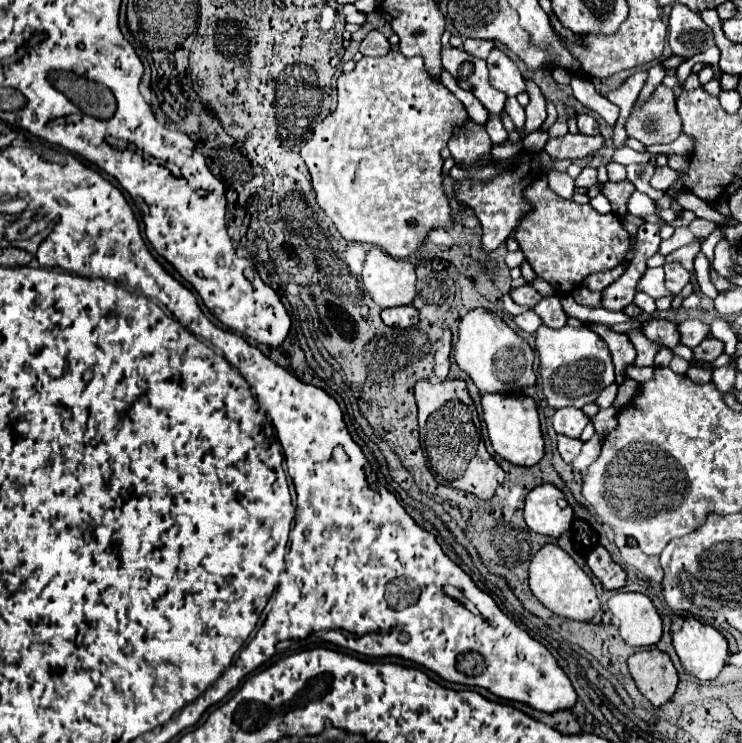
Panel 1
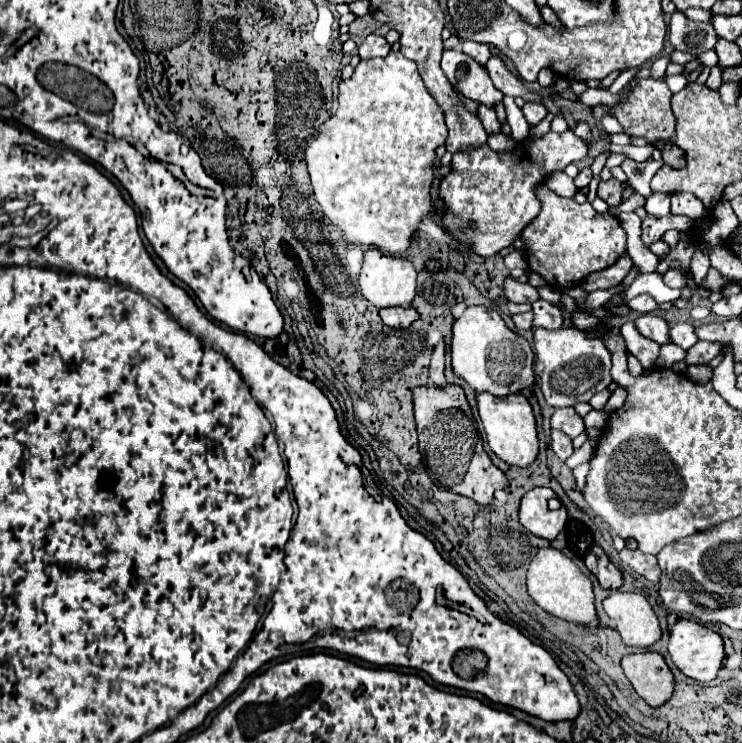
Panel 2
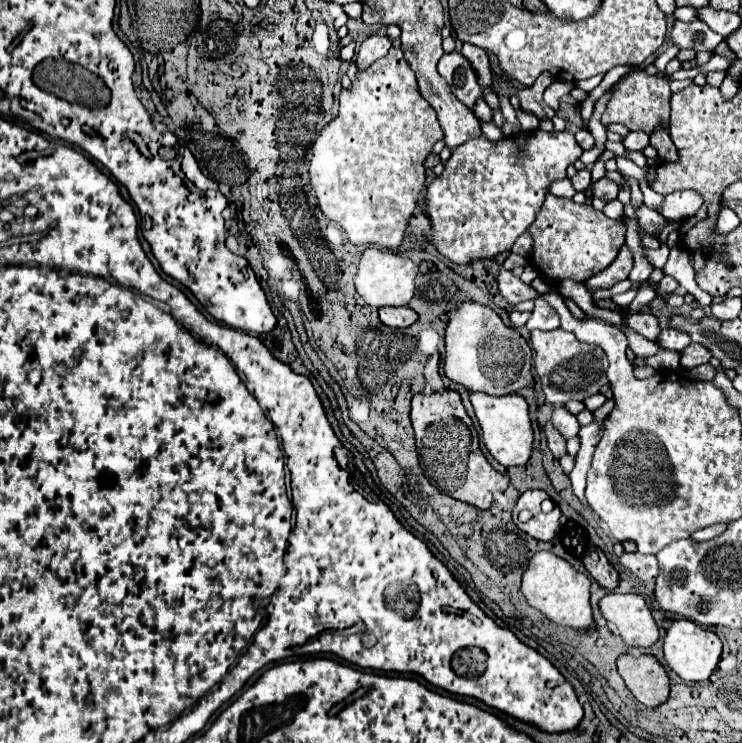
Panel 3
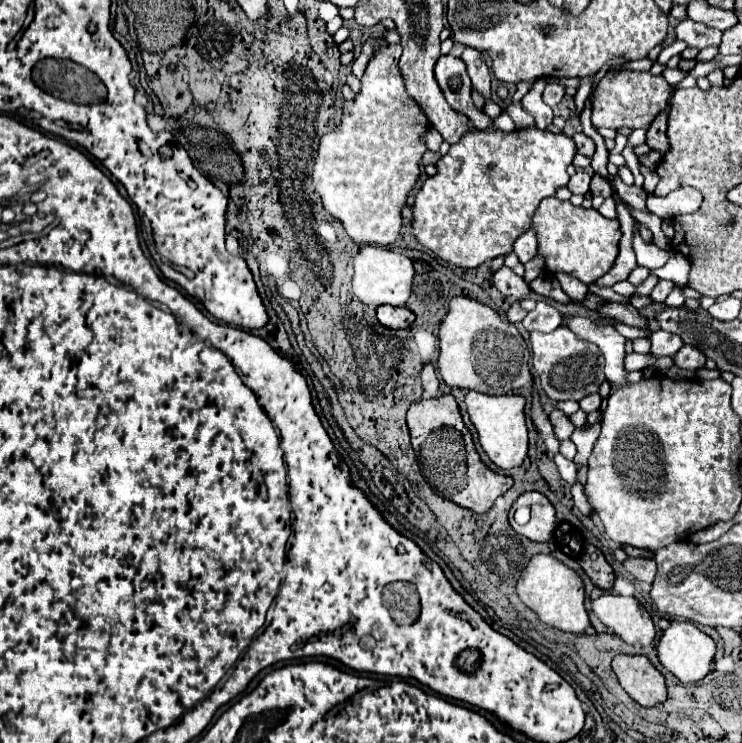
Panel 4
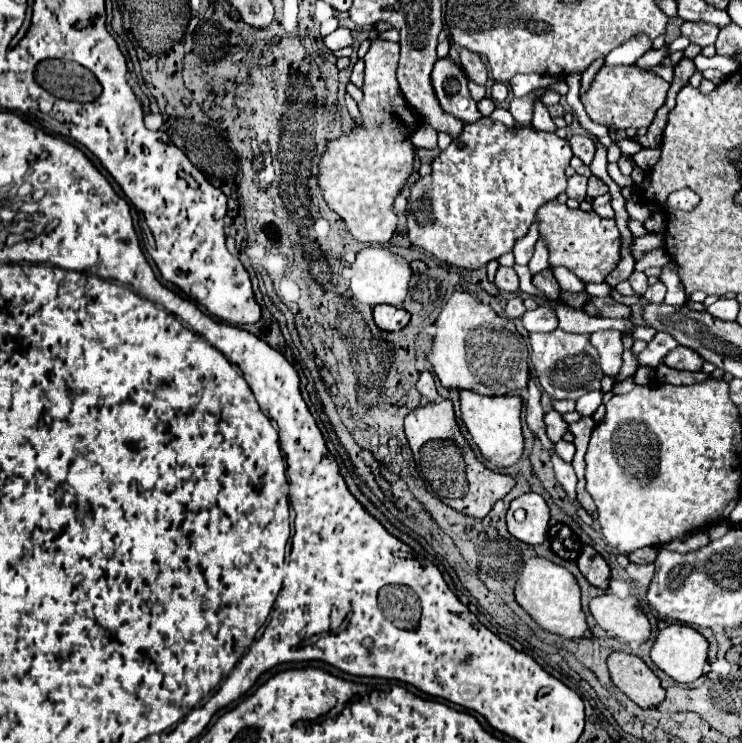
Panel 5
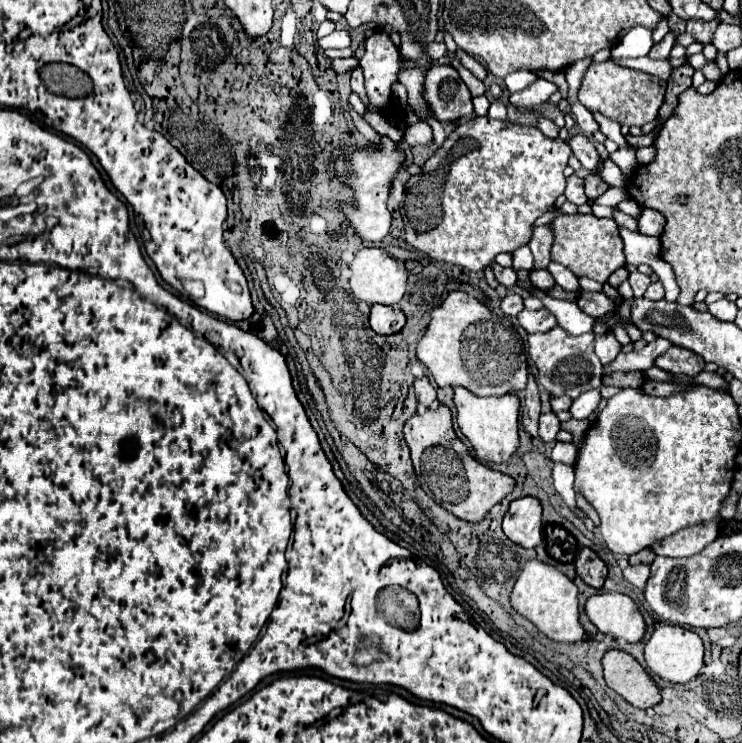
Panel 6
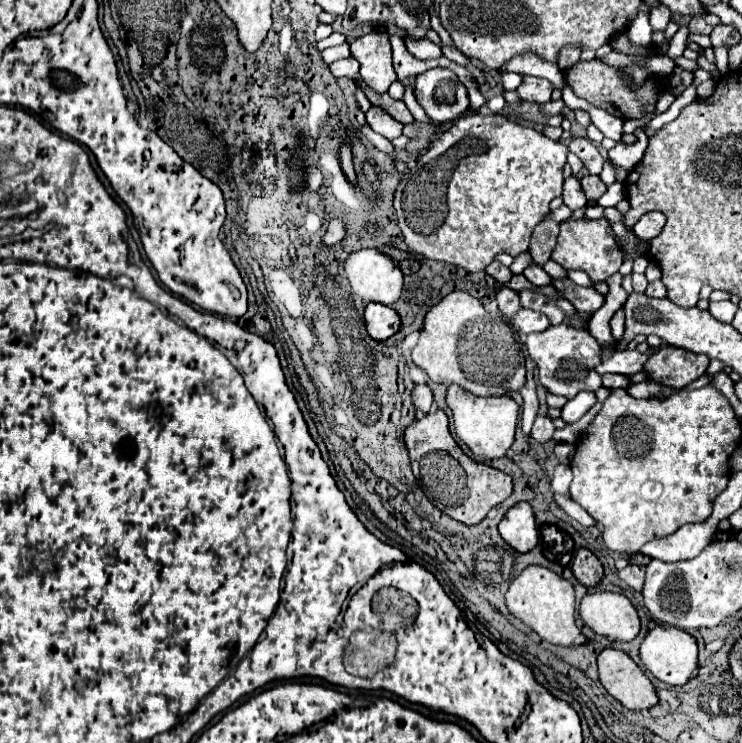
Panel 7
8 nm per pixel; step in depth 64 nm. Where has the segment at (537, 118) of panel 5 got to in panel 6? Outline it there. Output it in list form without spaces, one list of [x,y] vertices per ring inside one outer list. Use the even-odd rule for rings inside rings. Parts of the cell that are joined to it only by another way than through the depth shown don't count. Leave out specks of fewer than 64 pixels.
[[[538,116],[538,128],[548,136],[548,138],[556,138],[558,136],[558,132],[560,132],[560,128],[552,122],[552,120],[546,120],[546,118],[542,118],[542,116]]]

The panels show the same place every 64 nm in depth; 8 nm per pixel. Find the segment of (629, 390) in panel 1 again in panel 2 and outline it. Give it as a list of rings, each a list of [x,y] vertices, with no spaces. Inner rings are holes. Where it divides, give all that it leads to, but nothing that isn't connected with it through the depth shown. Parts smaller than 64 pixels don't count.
[[[618,387],[609,398],[608,402],[604,407],[604,411],[608,413],[612,413],[618,408],[621,408],[626,400],[626,390],[624,388]]]

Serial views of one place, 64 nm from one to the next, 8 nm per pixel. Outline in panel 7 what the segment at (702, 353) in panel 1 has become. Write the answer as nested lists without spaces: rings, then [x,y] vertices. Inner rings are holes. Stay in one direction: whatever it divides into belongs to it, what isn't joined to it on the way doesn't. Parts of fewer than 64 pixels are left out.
[[[664,346],[648,358],[648,364],[644,364],[644,372],[648,382],[658,382],[666,388],[682,390],[690,382],[700,378],[706,372],[708,364],[710,360],[704,354]]]

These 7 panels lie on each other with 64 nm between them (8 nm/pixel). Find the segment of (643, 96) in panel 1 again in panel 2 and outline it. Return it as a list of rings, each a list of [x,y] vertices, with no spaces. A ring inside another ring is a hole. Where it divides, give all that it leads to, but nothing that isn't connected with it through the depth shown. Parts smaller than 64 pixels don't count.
[[[664,54],[664,56],[656,58],[652,62],[652,68],[650,68],[652,70],[652,78],[664,78],[664,72],[666,72],[668,62],[670,62],[670,54]]]

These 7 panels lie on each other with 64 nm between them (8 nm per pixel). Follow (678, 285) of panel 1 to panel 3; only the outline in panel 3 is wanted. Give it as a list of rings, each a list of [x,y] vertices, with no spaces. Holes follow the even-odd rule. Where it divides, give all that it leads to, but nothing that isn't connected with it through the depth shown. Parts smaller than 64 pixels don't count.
[[[664,276],[660,282],[658,282],[658,290],[656,290],[656,294],[658,296],[666,296],[666,294],[670,294],[670,292],[674,292],[678,288],[678,282],[674,280],[674,278],[670,278],[670,276]]]

